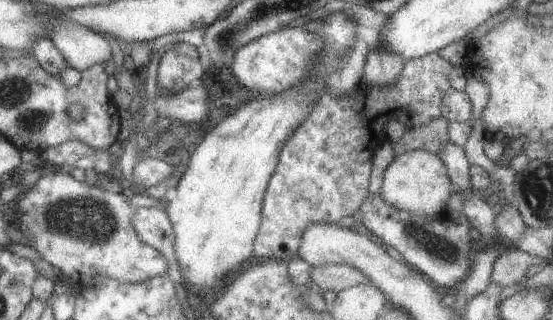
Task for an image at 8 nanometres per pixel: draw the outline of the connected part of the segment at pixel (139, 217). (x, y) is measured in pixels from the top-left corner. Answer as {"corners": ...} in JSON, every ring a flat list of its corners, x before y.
{"corners":[[138,207,132,215,132,226,142,242,161,252,169,267,166,275,177,283,181,279,181,271,174,261,172,252,173,234,167,214,159,208]]}

